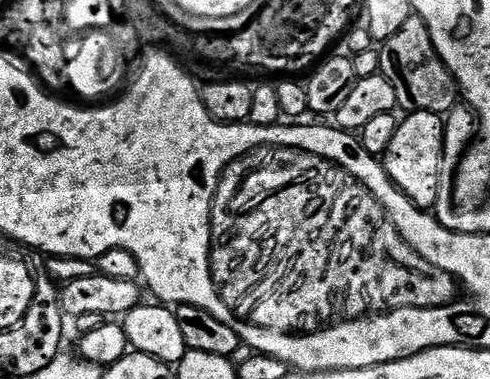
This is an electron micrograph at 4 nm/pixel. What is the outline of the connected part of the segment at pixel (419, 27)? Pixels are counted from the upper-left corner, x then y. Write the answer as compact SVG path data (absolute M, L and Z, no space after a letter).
M411 16L400 32L396 32L396 36L381 43L378 64L380 73L389 80L392 88L396 88L396 100L403 111L419 110L445 116L451 108L459 105L458 85L448 72L444 60L440 60L422 18Z

